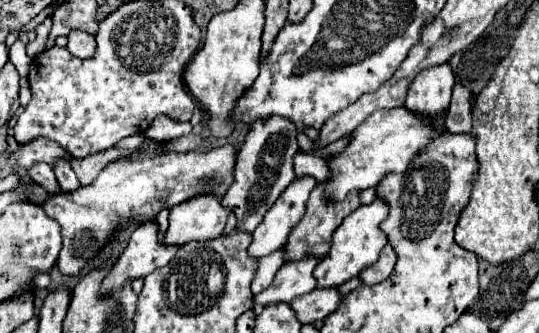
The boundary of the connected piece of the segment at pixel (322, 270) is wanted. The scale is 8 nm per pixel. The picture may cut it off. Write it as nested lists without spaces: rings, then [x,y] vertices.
[[[376,198],[372,204],[360,206],[348,218],[344,218],[344,222],[338,226],[336,234],[332,236],[330,252],[314,268],[314,278],[318,282],[316,288],[336,288],[336,286],[348,282],[350,278],[358,276],[358,272],[364,266],[370,266],[370,264],[376,262],[380,250],[388,242],[386,236],[384,236],[384,232],[378,226],[386,216],[388,216],[388,206],[380,198]]]

